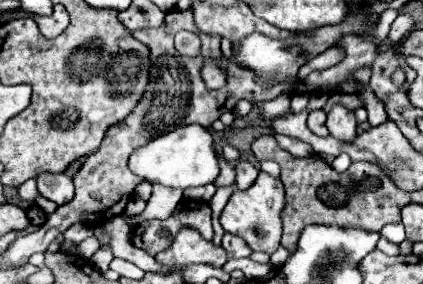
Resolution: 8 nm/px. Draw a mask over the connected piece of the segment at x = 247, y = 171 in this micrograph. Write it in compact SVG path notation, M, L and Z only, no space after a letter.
M238 159L236 163L236 187L238 189L248 189L258 177L258 169L246 161L246 159Z

